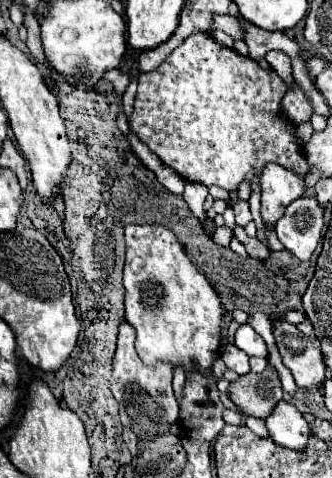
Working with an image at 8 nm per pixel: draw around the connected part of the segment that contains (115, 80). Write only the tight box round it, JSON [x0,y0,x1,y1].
[106,70,130,96]

